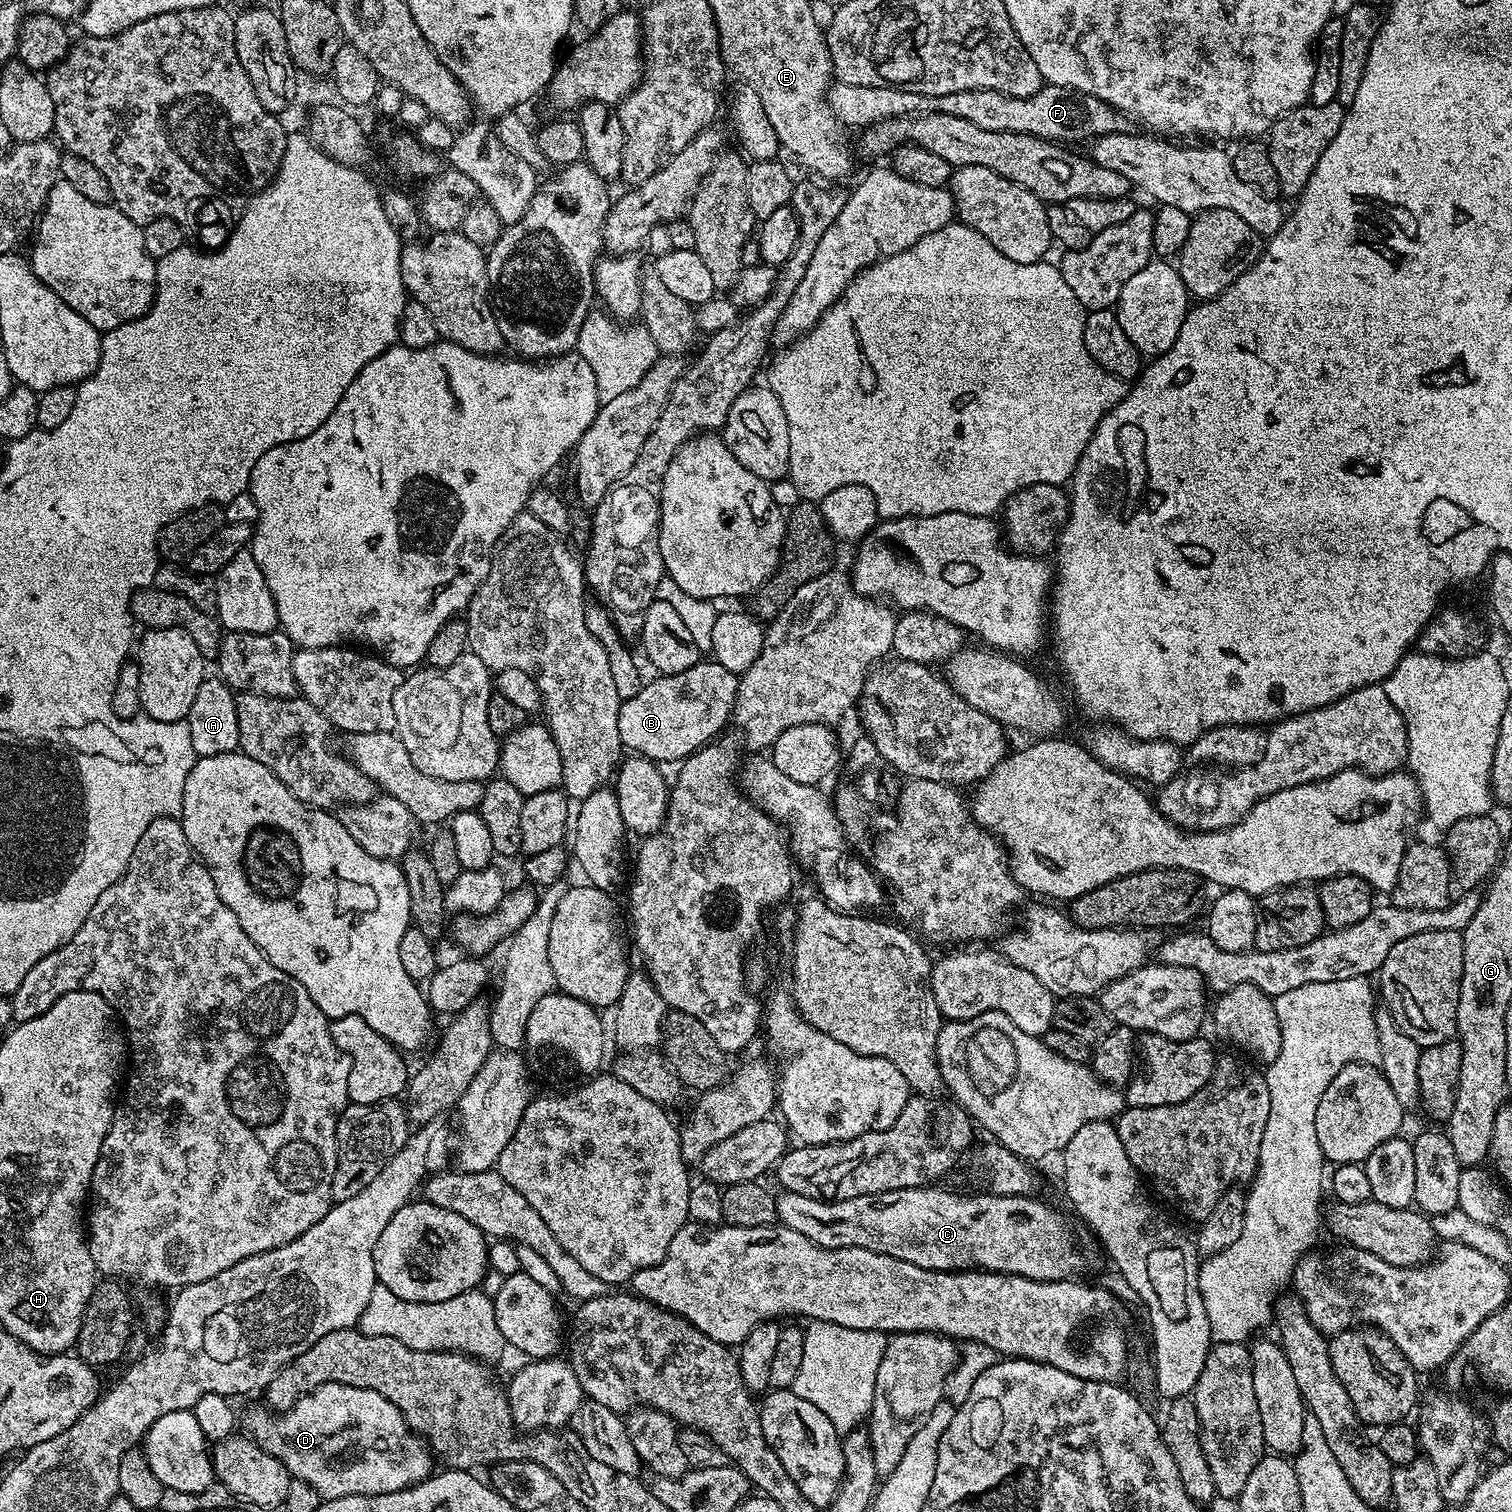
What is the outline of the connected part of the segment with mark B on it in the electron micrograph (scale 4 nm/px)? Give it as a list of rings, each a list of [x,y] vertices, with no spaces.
[[[706,658],[688,670],[676,675],[659,675],[643,683],[640,692],[621,703],[618,716],[618,732],[621,745],[631,753],[649,758],[658,764],[688,759],[697,749],[711,743],[724,729],[726,722],[732,717],[733,706],[736,704],[736,686],[738,676],[724,668],[713,659]]]

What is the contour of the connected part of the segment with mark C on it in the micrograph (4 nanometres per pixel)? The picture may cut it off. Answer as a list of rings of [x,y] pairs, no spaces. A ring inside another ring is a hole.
[[[928,1186],[923,1188],[907,1188],[906,1190],[894,1190],[893,1192],[879,1192],[873,1196],[859,1196],[849,1200],[822,1200],[820,1198],[806,1198],[806,1194],[794,1194],[793,1192],[781,1191],[776,1196],[776,1215],[779,1223],[786,1225],[790,1230],[798,1230],[798,1234],[806,1234],[810,1242],[814,1242],[819,1248],[865,1248],[874,1250],[878,1254],[890,1254],[890,1258],[898,1258],[902,1262],[914,1262],[914,1266],[929,1268],[935,1272],[951,1272],[953,1270],[983,1270],[986,1272],[1003,1272],[1009,1276],[1021,1276],[1031,1280],[1042,1282],[1054,1282],[1055,1280],[1071,1280],[1077,1274],[1076,1271],[1084,1272],[1096,1264],[1096,1259],[1101,1258],[1102,1252],[1097,1241],[1087,1227],[1080,1226],[1075,1232],[1068,1225],[1068,1220],[1060,1212],[1036,1200],[1031,1196],[994,1196],[991,1194],[978,1194],[980,1196],[955,1196],[947,1192],[941,1186]]]

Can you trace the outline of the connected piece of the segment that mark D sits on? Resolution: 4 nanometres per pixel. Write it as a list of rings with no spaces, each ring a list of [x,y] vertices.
[[[326,1382],[322,1386],[315,1388],[314,1391],[307,1392],[305,1396],[300,1396],[298,1402],[294,1402],[294,1406],[290,1406],[285,1412],[275,1412],[261,1406],[261,1408],[256,1408],[249,1414],[246,1432],[266,1454],[276,1458],[292,1478],[314,1486],[314,1490],[318,1490],[321,1501],[337,1500],[338,1498],[346,1498],[347,1496],[390,1494],[403,1488],[412,1488],[416,1484],[422,1483],[423,1480],[427,1480],[434,1472],[434,1467],[432,1468],[434,1453],[428,1447],[424,1437],[414,1432],[412,1427],[404,1421],[404,1415],[400,1413],[398,1406],[394,1406],[394,1402],[382,1398],[382,1394],[378,1394],[378,1390],[366,1390],[362,1386],[346,1386],[342,1382]]]

